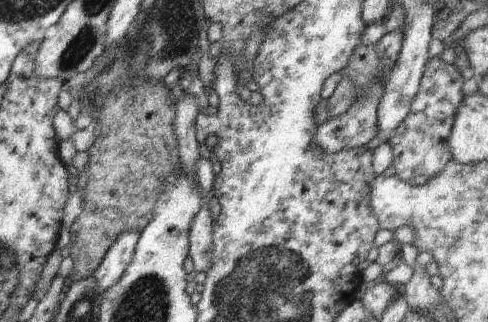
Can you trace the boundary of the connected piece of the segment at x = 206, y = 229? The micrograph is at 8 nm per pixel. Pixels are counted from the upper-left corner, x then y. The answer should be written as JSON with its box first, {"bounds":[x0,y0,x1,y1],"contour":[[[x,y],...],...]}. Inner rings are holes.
{"bounds":[189,194,213,273],"contour":[[[202,194],[201,197],[203,205],[197,212],[189,232],[189,256],[197,273],[207,272],[213,263],[213,220]]]}

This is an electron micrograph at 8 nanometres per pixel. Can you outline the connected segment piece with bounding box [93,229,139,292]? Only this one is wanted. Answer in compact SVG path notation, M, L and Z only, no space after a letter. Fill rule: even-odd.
M137 230L124 231L116 237L112 246L106 251L102 262L93 274L102 292L115 285L121 274L124 274L124 270L132 260L138 239Z

